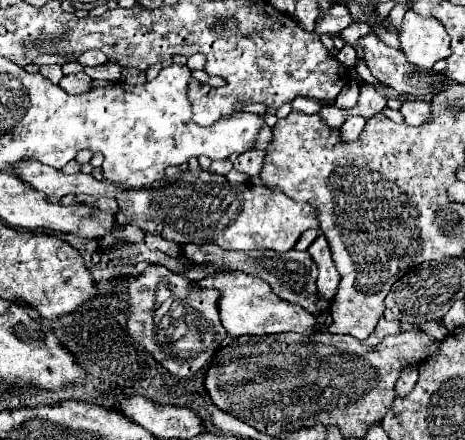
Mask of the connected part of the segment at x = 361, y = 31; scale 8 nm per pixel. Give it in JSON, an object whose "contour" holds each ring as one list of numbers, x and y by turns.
{"contour":[[353,23,348,28,345,28,342,30,342,32,339,32,340,38,343,40,344,43,348,43,351,45,357,53,357,61,363,61,364,60,364,53,361,48,361,46,358,43,358,39,360,37,366,36,371,32,371,27,366,23]]}

